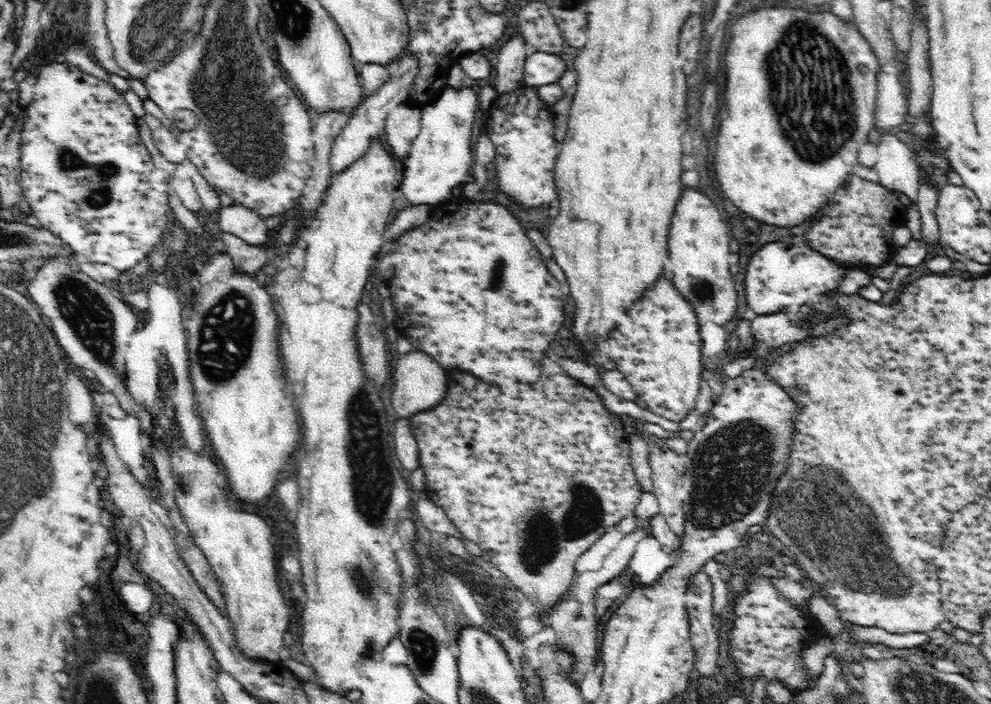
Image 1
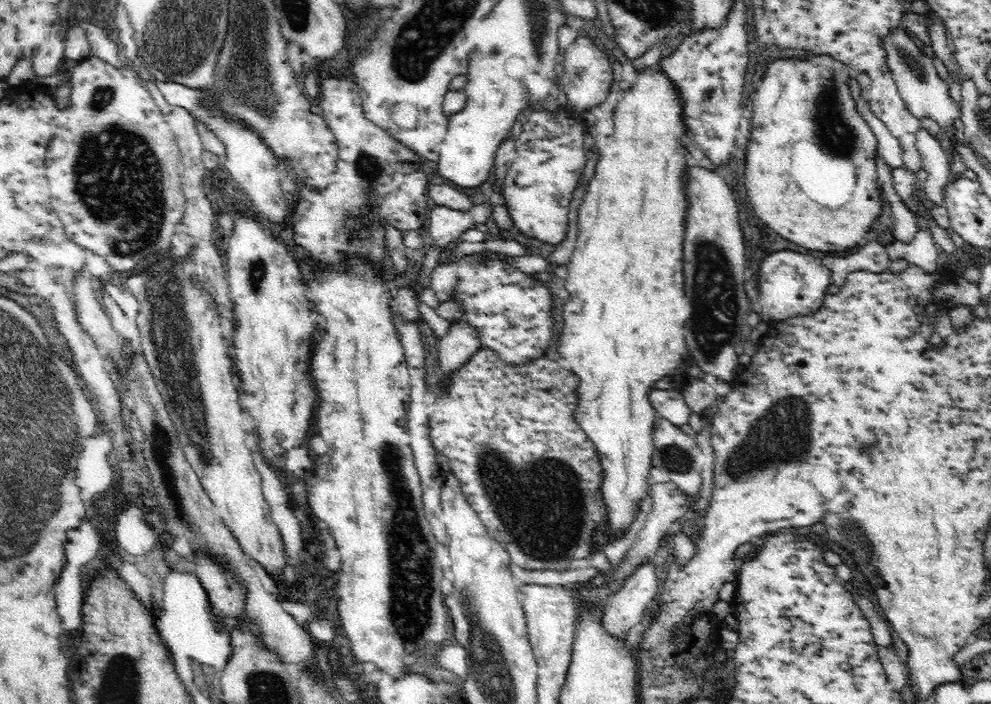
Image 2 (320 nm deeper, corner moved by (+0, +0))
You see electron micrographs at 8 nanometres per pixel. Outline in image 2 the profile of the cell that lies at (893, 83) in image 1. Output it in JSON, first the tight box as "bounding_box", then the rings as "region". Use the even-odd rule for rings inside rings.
{"bounding_box":[916,129,956,206],"region":[[[922,129],[916,140],[916,149],[921,156],[922,169],[928,172],[928,180],[923,182],[923,193],[932,206],[944,205],[945,188],[956,177],[950,170],[951,161],[942,148],[939,140],[933,138],[925,129]]]}

